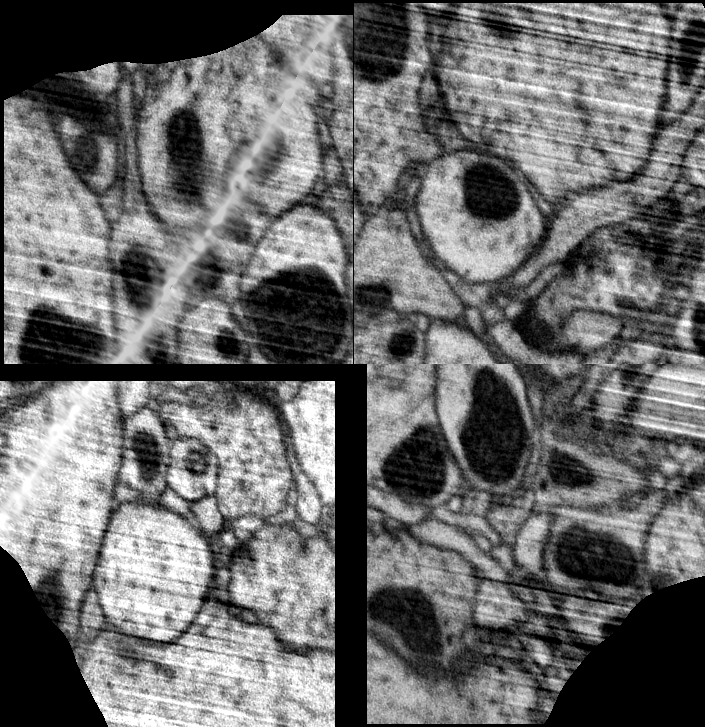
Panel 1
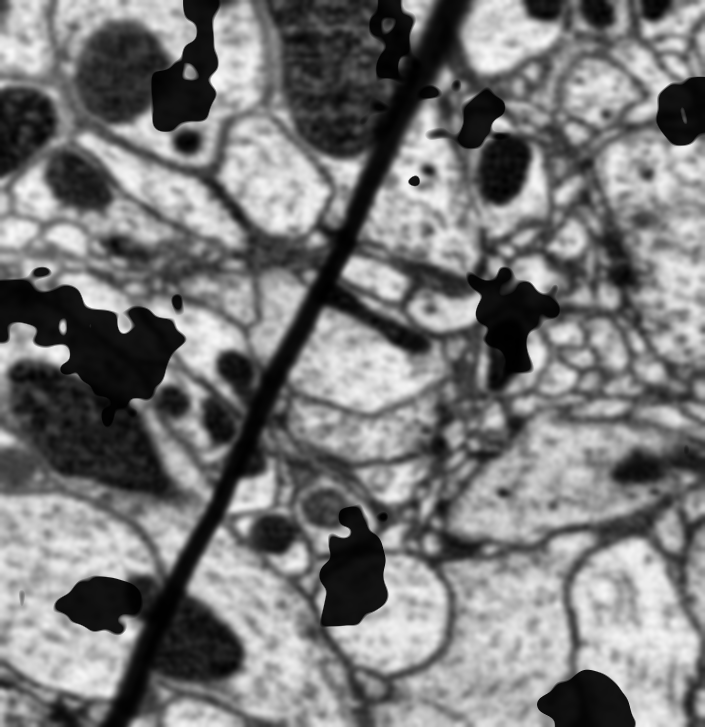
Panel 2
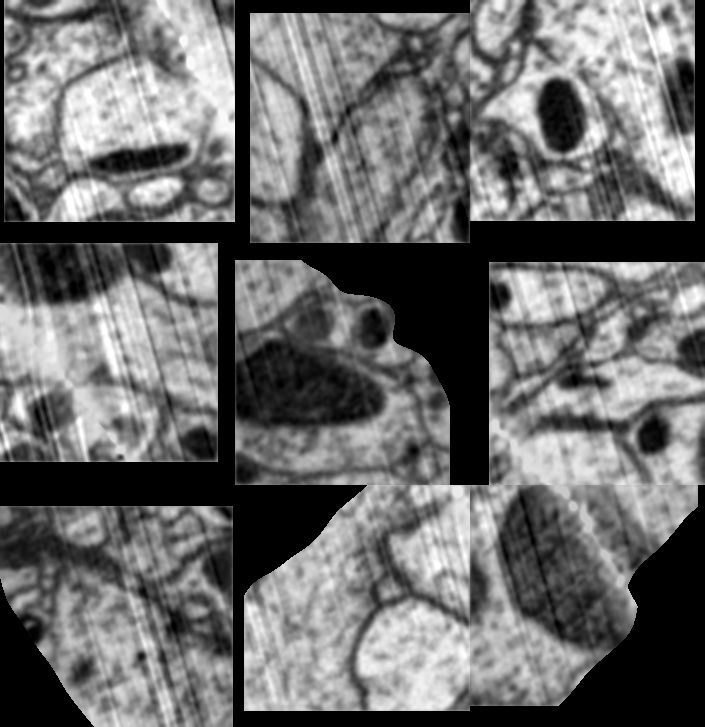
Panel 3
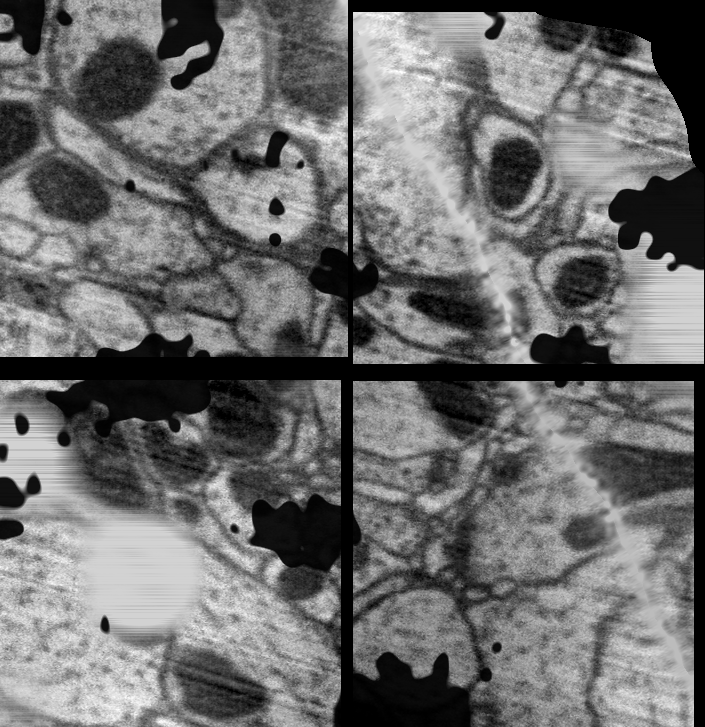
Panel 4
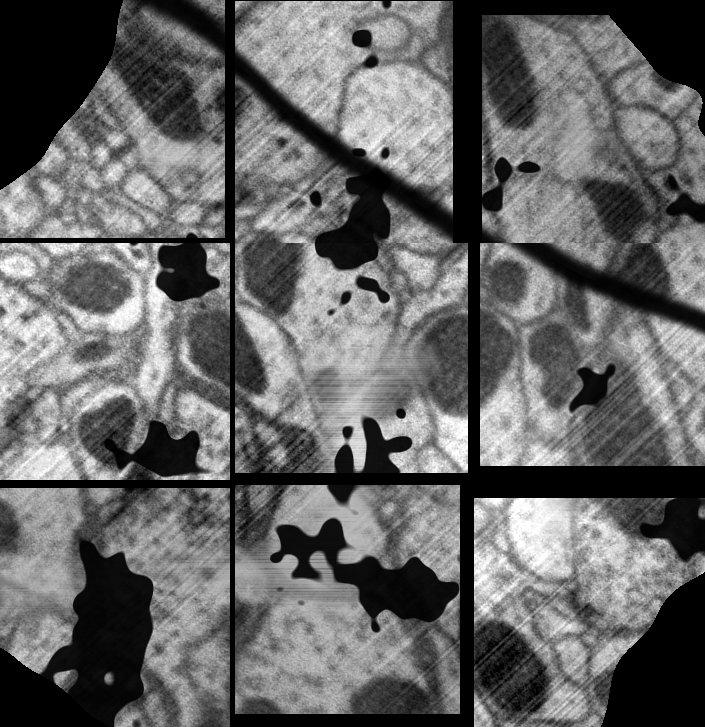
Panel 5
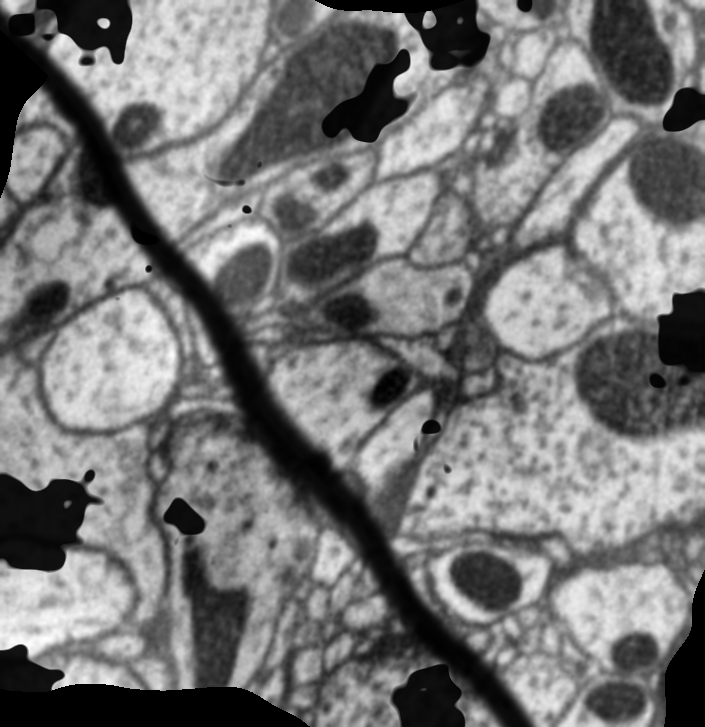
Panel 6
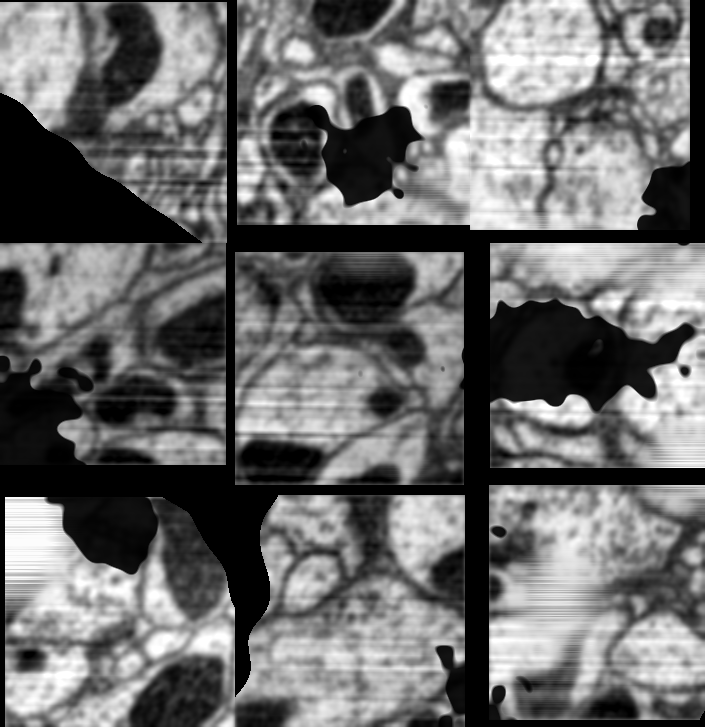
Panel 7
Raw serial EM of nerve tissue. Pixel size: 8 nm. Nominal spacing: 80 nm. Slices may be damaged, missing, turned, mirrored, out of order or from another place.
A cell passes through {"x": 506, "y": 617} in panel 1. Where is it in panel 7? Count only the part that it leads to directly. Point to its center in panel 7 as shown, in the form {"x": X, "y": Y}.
{"x": 192, "y": 112}

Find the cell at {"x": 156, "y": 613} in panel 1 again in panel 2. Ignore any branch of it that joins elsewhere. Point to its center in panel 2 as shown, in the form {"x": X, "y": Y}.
{"x": 387, "y": 612}

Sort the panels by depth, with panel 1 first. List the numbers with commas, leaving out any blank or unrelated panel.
1, 7, 5, 4, 6, 2, 3

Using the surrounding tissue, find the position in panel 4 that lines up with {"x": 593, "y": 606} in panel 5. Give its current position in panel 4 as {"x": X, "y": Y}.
{"x": 31, "y": 292}

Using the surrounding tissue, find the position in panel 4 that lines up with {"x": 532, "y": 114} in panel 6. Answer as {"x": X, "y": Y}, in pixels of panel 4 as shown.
{"x": 70, "y": 224}

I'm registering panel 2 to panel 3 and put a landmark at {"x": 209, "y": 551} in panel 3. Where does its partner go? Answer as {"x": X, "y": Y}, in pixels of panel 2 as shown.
{"x": 552, "y": 324}

